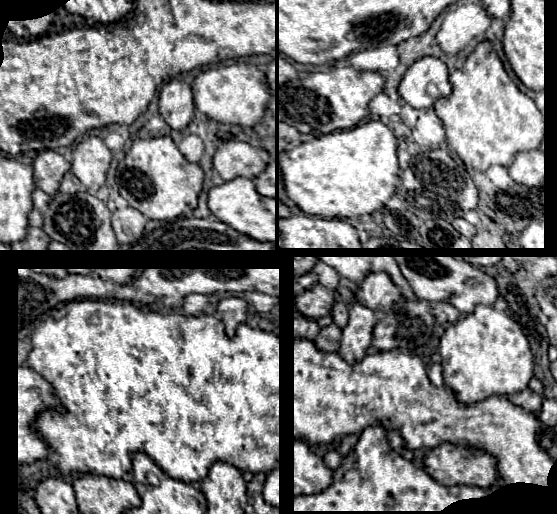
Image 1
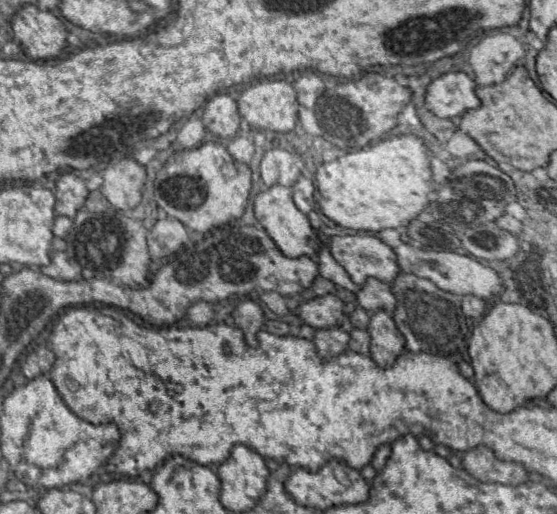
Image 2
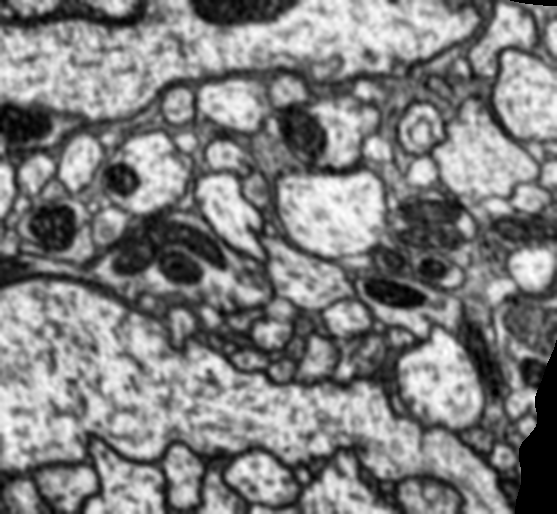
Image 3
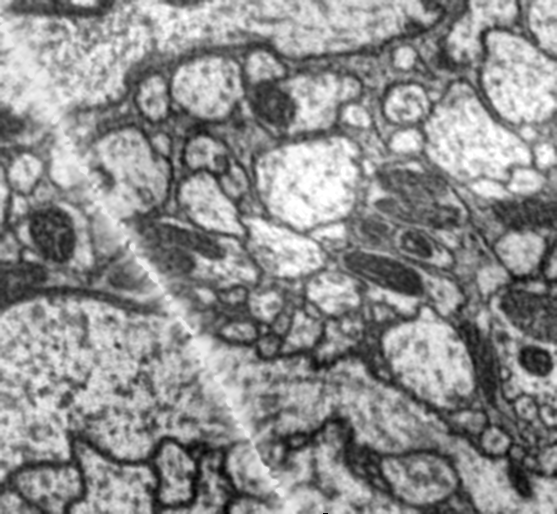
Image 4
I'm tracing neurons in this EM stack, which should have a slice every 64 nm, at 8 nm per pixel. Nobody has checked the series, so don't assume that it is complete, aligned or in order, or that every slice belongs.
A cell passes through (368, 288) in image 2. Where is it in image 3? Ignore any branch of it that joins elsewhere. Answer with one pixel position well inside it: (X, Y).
(347, 318)

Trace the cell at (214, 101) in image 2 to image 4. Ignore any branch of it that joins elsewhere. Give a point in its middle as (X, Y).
(153, 99)

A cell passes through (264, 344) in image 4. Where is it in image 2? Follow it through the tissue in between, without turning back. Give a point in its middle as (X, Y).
(360, 340)

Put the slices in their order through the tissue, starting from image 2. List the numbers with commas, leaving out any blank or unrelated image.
2, 1, 3, 4

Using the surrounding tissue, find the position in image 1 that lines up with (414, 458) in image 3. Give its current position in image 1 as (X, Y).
(456, 424)

